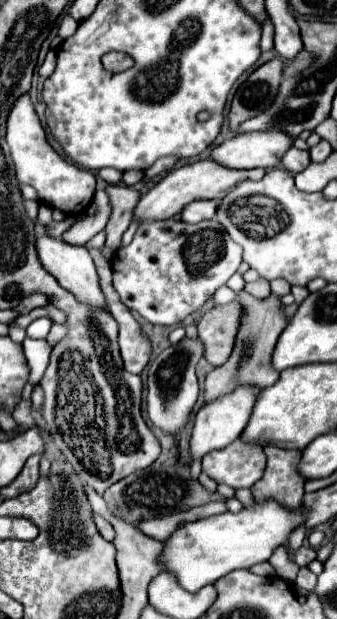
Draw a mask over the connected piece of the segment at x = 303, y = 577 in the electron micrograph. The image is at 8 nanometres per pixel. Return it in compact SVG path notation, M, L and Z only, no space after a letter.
M300 568L300 572L298 572L298 578L294 580L294 584L296 584L296 588L302 588L302 590L306 590L306 592L312 592L314 590L314 586L316 586L316 574L312 574L308 568Z

